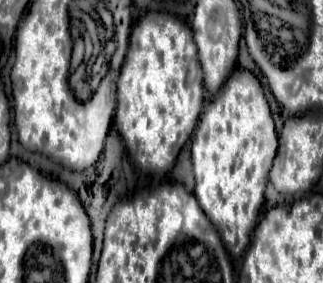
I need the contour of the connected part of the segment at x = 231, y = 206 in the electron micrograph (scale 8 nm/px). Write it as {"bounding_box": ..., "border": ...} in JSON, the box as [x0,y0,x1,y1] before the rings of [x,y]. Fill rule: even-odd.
{"bounding_box":[192,69,278,259],"border":[[[236,69],[230,75],[230,79],[224,83],[220,93],[214,95],[204,105],[204,113],[192,137],[192,165],[194,165],[194,179],[196,179],[194,195],[202,211],[206,213],[206,217],[222,237],[224,247],[232,259],[240,257],[246,251],[252,231],[258,225],[258,217],[264,205],[264,189],[268,183],[266,179],[272,167],[276,147],[278,147],[278,137],[274,131],[272,113],[264,97],[264,91],[260,87],[260,81],[250,71]]]}

